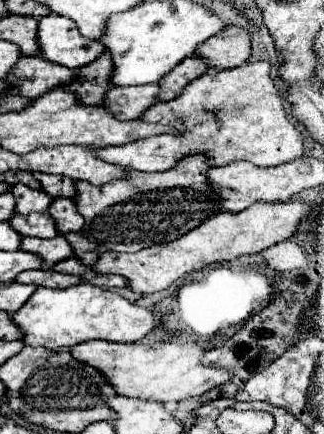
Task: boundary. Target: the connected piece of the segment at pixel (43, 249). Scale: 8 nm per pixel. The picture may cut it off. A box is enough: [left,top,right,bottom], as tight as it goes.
[21,234,73,270]

